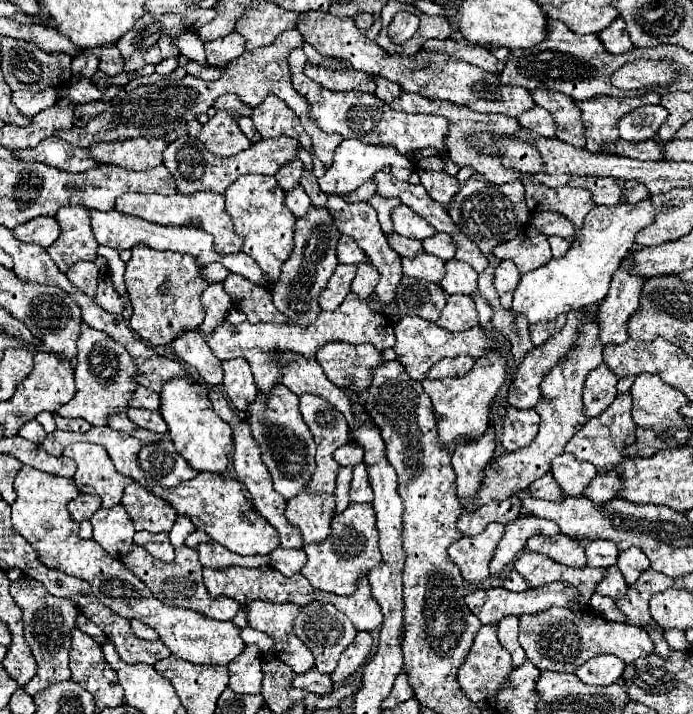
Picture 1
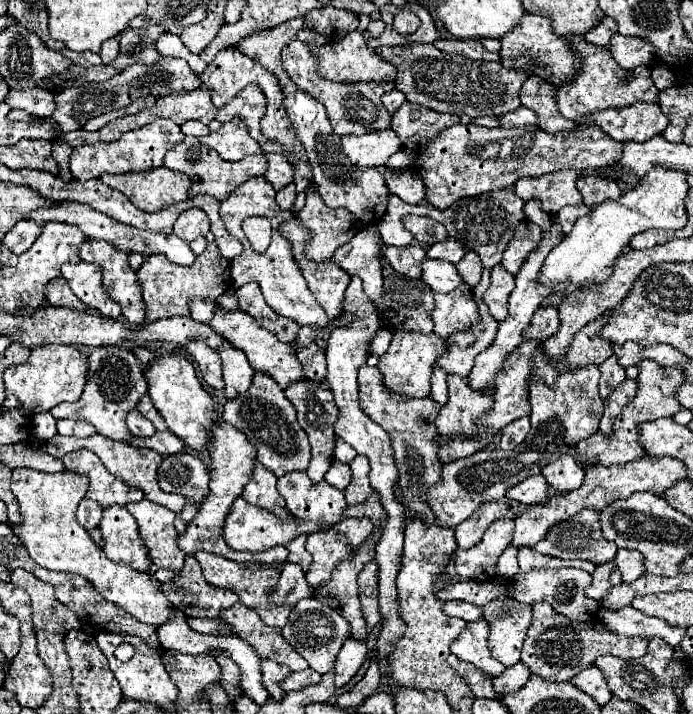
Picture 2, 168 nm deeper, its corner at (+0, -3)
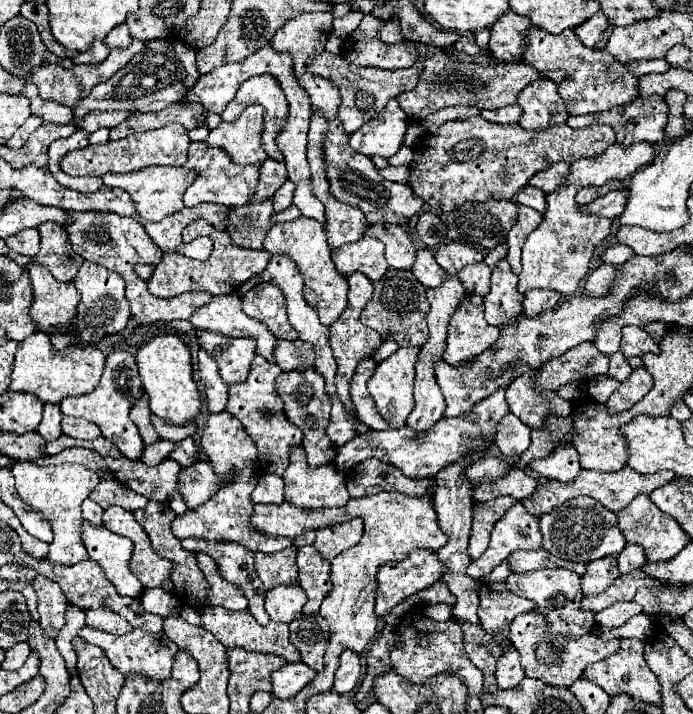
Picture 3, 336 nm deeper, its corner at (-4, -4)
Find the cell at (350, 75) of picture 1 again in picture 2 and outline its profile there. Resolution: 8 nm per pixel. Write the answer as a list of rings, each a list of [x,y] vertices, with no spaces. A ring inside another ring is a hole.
[[[353,30],[351,34],[345,34],[339,42],[329,42],[325,46],[311,46],[313,54],[319,60],[319,74],[331,82],[385,82],[393,80],[397,70],[389,62],[383,62],[379,54],[375,54],[373,48],[367,46],[359,30]]]

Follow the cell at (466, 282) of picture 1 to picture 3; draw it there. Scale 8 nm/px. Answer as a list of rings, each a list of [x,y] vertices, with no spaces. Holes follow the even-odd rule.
[[[419,249],[419,255],[415,259],[415,265],[413,265],[411,273],[425,287],[441,287],[443,281],[447,279],[447,271],[443,271],[443,267],[439,267],[433,253],[429,253],[427,249]]]

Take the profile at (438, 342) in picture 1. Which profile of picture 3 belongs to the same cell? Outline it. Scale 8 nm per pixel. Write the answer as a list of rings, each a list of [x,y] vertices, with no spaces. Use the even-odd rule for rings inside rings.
[[[399,347],[391,357],[387,357],[377,365],[375,375],[369,381],[369,393],[377,405],[377,411],[393,429],[403,427],[407,415],[413,411],[413,405],[415,405],[413,381],[415,381],[417,357],[419,357],[419,347]]]

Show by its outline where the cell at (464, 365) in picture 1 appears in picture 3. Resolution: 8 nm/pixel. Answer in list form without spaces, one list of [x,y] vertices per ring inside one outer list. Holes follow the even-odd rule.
[[[469,295],[467,299],[463,299],[451,319],[443,359],[449,365],[457,367],[489,349],[499,339],[499,335],[501,329],[489,325],[483,317],[483,297]]]

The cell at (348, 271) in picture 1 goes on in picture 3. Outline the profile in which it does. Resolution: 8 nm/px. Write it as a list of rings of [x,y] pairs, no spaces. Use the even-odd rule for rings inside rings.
[[[299,217],[295,221],[277,223],[267,233],[263,247],[273,255],[287,253],[297,263],[299,271],[305,277],[305,299],[307,299],[307,303],[319,313],[323,325],[329,327],[331,323],[335,323],[339,319],[339,315],[345,311],[349,287],[347,287],[347,277],[341,275],[331,261],[331,251],[327,247],[325,229],[321,227],[321,223],[315,219],[309,219],[309,217]]]

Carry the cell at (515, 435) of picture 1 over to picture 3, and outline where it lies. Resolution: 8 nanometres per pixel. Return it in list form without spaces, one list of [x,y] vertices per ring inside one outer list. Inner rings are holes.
[[[507,415],[499,423],[495,445],[499,447],[505,459],[515,459],[529,447],[529,435],[531,435],[529,425],[521,423],[515,415]]]

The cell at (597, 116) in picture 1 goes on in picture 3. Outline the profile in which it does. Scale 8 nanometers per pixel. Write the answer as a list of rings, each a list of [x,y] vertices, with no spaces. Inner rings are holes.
[[[539,27],[527,31],[527,47],[523,61],[535,67],[541,75],[549,71],[565,71],[567,79],[557,85],[557,91],[569,111],[569,115],[587,115],[613,109],[623,103],[631,103],[639,97],[639,75],[633,75],[625,65],[613,59],[607,51],[587,49],[573,29],[567,29],[559,35],[551,35]]]

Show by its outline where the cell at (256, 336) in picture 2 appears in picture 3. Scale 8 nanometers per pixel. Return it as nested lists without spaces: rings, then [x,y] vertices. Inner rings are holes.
[[[235,293],[213,297],[211,303],[201,307],[201,311],[195,311],[189,321],[203,331],[215,331],[231,337],[253,337],[257,343],[257,355],[269,363],[275,363],[277,337],[267,329],[265,323],[245,315],[239,303],[241,299]]]

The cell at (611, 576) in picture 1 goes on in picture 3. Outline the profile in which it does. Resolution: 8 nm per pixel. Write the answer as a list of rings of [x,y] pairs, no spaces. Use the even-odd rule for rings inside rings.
[[[603,557],[597,561],[587,563],[587,573],[581,577],[583,593],[585,595],[597,595],[603,593],[615,579],[619,577],[617,559],[615,557]]]

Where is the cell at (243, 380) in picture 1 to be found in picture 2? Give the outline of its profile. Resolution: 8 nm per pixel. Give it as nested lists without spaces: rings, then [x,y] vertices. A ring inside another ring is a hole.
[[[227,342],[227,346],[219,346],[219,356],[223,360],[225,396],[235,398],[239,394],[245,394],[247,388],[251,386],[253,370],[251,370],[243,350],[239,350]]]

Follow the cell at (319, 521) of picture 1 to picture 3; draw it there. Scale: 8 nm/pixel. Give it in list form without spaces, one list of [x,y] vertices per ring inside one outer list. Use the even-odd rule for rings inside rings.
[[[297,447],[289,455],[289,467],[283,473],[283,481],[285,481],[285,501],[289,501],[289,503],[293,503],[297,507],[303,507],[303,509],[345,507],[347,501],[351,499],[349,493],[347,493],[347,487],[345,487],[345,477],[341,477],[333,465],[311,469],[307,465],[307,461],[305,461],[303,447]]]

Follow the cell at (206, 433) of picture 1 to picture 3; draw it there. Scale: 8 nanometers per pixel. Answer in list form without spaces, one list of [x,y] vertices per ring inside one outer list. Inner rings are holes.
[[[159,333],[149,343],[137,349],[137,367],[145,393],[149,395],[149,407],[153,415],[159,415],[167,423],[185,425],[193,423],[201,413],[201,395],[193,381],[191,353],[187,345],[173,333]]]

